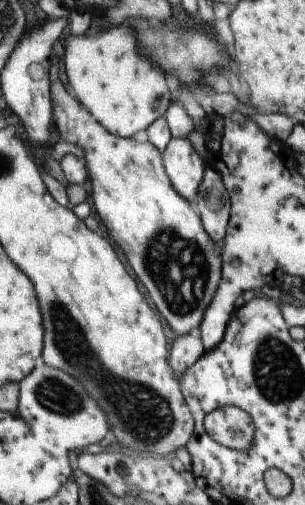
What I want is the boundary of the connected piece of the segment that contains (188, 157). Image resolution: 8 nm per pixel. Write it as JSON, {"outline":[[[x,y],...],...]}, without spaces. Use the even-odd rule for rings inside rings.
{"outline":[[[184,133],[172,136],[163,152],[164,165],[173,186],[182,197],[195,204],[200,186],[204,182],[207,163],[197,154]]]}

